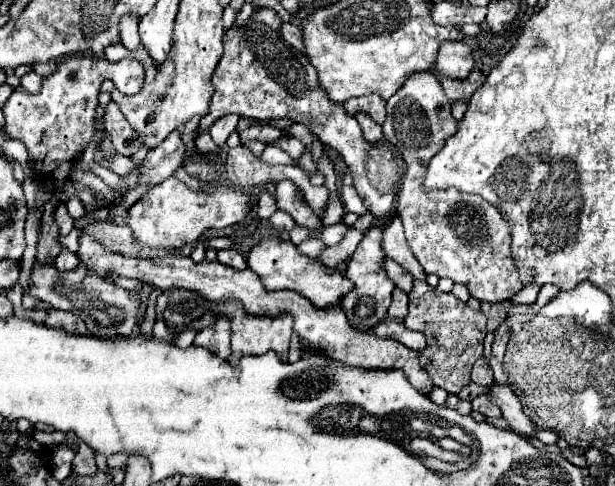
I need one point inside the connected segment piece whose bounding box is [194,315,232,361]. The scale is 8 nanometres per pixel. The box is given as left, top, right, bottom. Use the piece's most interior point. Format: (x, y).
(216, 339)

